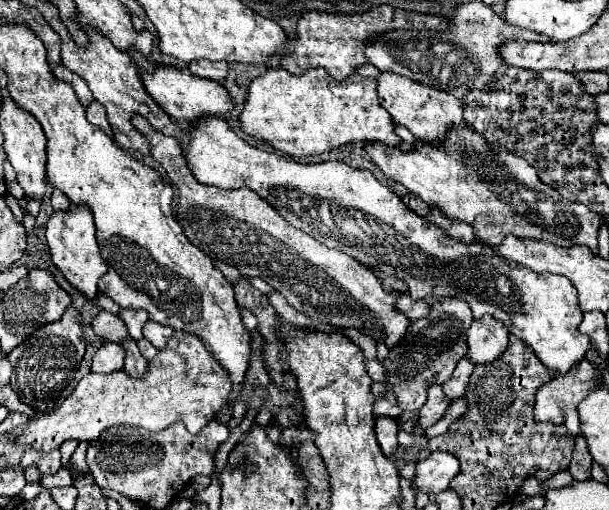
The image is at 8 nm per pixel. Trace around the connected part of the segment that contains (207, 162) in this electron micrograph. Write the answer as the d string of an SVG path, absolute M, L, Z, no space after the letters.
M205 115L201 123L189 127L187 133L191 141L183 155L199 183L217 185L223 189L249 187L251 191L267 199L267 203L273 205L279 211L279 215L293 227L315 237L331 249L339 249L345 255L355 257L359 263L367 267L375 267L385 275L393 275L405 281L409 285L409 295L413 301L423 299L427 305L433 305L443 297L463 299L471 307L475 319L483 315L493 315L495 319L505 323L507 331L523 339L549 371L567 373L573 365L585 359L587 351L593 349L589 337L579 333L583 311L579 311L577 291L571 285L571 281L567 281L561 275L537 275L523 265L513 265L497 253L487 253L493 249L483 243L465 245L447 237L447 233L441 227L427 223L423 217L409 211L393 191L389 191L371 175L371 171L357 171L339 161L301 165L275 151L255 149L247 141L237 137L223 117L215 115Z

